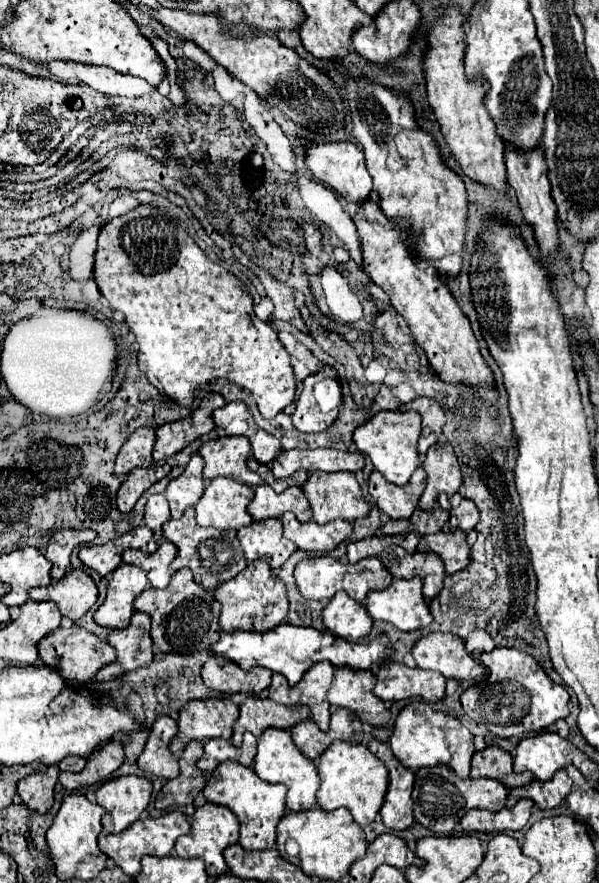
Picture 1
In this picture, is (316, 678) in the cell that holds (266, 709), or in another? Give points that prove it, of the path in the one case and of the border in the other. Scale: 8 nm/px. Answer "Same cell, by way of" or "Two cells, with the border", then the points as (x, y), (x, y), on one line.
Two cells, with the border (269, 698), (272, 699), (275, 703), (278, 703), (279, 705), (307, 706), (308, 710), (310, 710), (309, 717)

